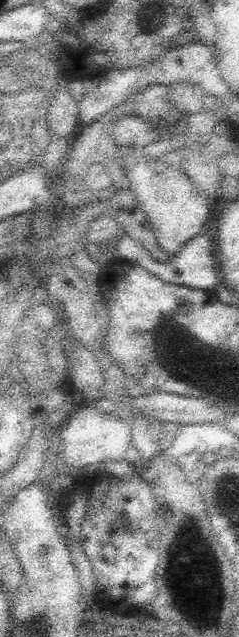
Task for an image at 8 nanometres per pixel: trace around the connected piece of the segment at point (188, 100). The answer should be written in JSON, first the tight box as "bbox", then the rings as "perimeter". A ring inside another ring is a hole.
{"bbox":[166,80,205,113],"perimeter":[[[181,80],[166,86],[168,101],[184,113],[205,111],[204,86],[201,82]]]}

